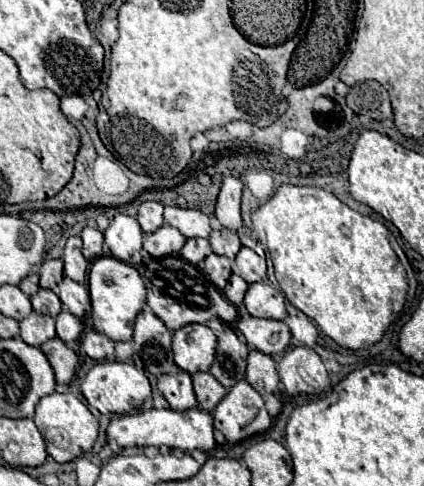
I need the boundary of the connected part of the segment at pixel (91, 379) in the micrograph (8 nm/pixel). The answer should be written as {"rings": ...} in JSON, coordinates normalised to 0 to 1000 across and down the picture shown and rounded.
{"rings":[[[238,745],[205,765],[191,790],[191,807],[210,835],[231,842],[241,852],[314,852],[333,844],[333,835],[356,819],[356,790],[342,765],[323,761],[314,749]]]}

